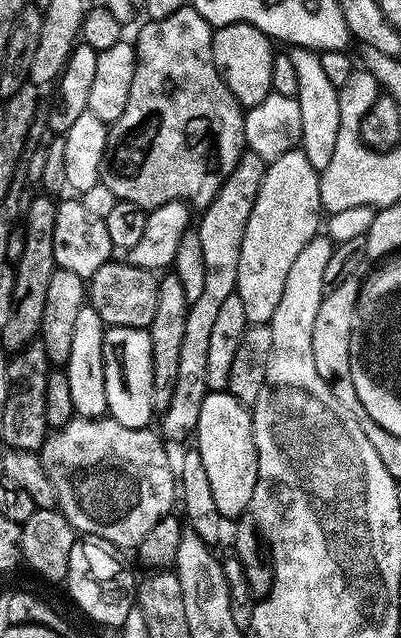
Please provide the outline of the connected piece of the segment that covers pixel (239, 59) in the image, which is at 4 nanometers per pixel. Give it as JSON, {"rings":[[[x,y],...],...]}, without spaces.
{"rings":[[[231,23],[225,27],[215,28],[212,32],[212,60],[214,65],[226,81],[230,93],[234,93],[236,100],[245,109],[266,101],[266,97],[273,94],[272,70],[274,69],[277,52],[272,51],[272,46],[274,46],[274,43],[268,34],[249,23]]]}

